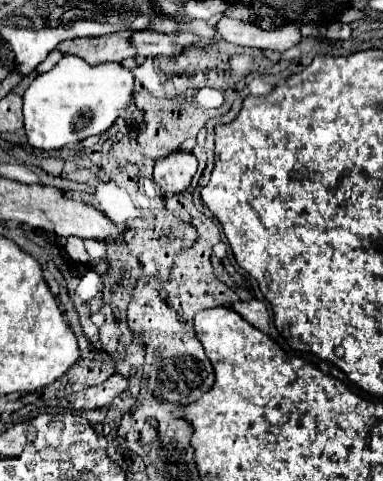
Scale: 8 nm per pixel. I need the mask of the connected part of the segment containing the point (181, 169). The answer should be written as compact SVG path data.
M171 152L155 162L153 180L165 194L183 192L197 172L197 158L193 152Z

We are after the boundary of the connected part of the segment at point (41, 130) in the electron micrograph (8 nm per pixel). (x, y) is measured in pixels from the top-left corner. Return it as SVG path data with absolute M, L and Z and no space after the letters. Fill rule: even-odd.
M63 56L49 72L35 76L23 94L29 144L41 150L55 150L105 132L119 118L119 112L133 104L133 86L131 70L117 62L89 66L77 56Z

